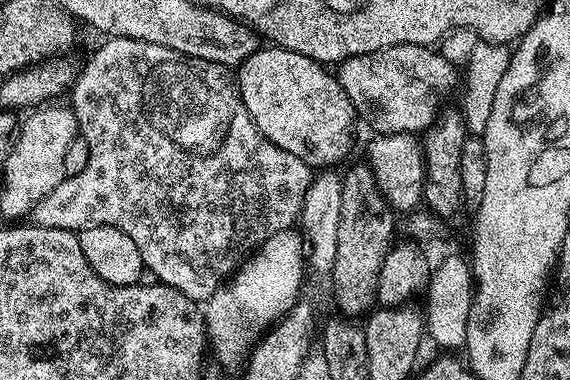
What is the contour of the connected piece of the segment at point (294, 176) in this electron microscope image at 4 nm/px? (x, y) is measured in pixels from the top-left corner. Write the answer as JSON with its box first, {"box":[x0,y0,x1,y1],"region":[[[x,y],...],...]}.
{"box":[33,38,313,301],"region":[[[108,38],[103,44],[96,49],[91,55],[91,60],[83,67],[83,72],[76,74],[73,79],[73,86],[70,88],[69,106],[75,113],[75,120],[79,126],[79,135],[85,141],[85,145],[89,145],[89,162],[85,164],[85,169],[81,169],[81,173],[76,175],[68,175],[63,178],[61,185],[57,185],[57,189],[53,189],[53,193],[49,193],[49,197],[45,198],[35,207],[33,212],[33,223],[36,227],[52,227],[53,229],[65,229],[66,231],[79,232],[86,227],[116,227],[121,229],[121,233],[129,233],[129,237],[133,237],[133,245],[137,245],[137,253],[141,253],[141,261],[144,268],[148,272],[155,274],[154,278],[160,283],[164,283],[167,287],[177,289],[187,299],[196,301],[206,301],[210,299],[211,294],[218,287],[222,287],[228,278],[235,274],[240,263],[244,258],[255,251],[268,239],[273,237],[273,233],[281,233],[282,231],[292,230],[299,223],[299,215],[303,211],[303,202],[305,201],[305,193],[309,189],[313,178],[313,169],[305,161],[301,161],[301,157],[293,157],[293,153],[285,153],[285,149],[281,149],[277,145],[273,145],[273,141],[269,141],[257,129],[257,125],[253,121],[253,117],[249,117],[249,109],[245,109],[245,101],[239,96],[239,89],[236,80],[233,78],[226,66],[221,63],[213,63],[210,59],[204,57],[195,59],[191,55],[182,55],[173,49],[165,49],[165,45],[153,45],[144,39],[112,39]]]}

